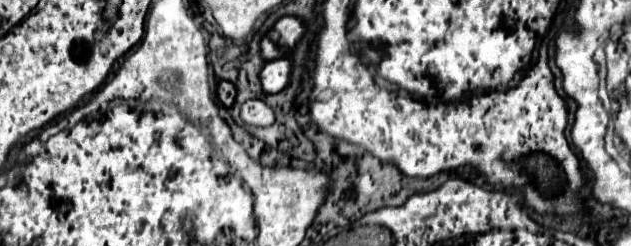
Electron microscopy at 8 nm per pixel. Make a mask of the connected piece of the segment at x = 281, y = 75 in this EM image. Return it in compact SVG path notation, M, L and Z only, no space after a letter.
M279 57L275 61L265 63L263 71L259 73L261 87L265 93L279 93L289 83L289 59Z

